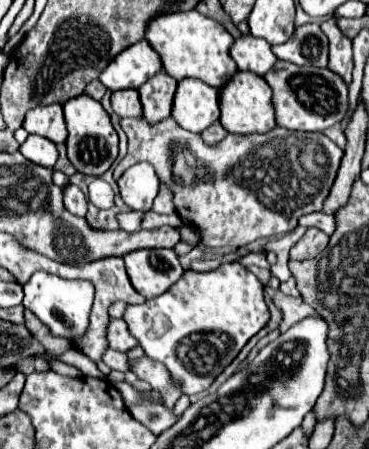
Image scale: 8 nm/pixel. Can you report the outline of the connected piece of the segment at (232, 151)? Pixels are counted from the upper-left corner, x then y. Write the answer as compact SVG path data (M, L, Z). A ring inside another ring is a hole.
M145 117L121 119L121 129L129 139L129 149L125 159L115 167L113 177L119 179L127 167L139 161L151 163L159 175L159 181L173 189L173 203L177 207L177 213L195 223L197 231L201 233L201 243L207 247L229 245L233 249L239 249L253 243L255 239L267 239L293 231L301 215L323 209L323 201L329 195L343 155L343 149L339 149L323 133L299 133L279 127L261 135L229 133L217 145L207 145L197 133L181 129L171 117L159 121L157 125L149 125ZM177 151L185 151L183 155L187 163L177 165Z

